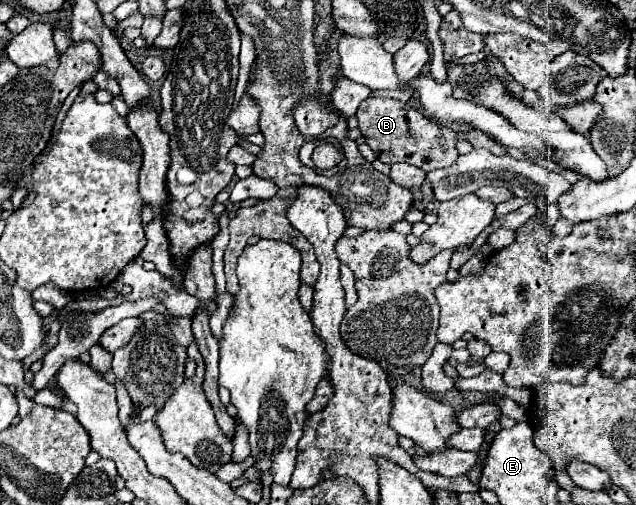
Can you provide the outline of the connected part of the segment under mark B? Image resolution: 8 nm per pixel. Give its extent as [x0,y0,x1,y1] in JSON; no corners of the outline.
[355,96,459,172]

